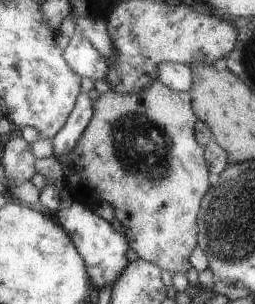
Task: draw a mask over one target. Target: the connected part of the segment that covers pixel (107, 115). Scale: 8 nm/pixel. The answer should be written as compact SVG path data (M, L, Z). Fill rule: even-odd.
M155 80L148 90L140 94L116 94L114 91L108 91L100 94L99 98L93 102L93 115L82 132L82 136L74 145L74 148L60 158L59 162L63 168L63 184L72 195L73 200L82 203L93 210L101 203L108 203L114 211L115 217L120 220L123 233L127 236L129 246L137 254L138 259L142 259L158 266L160 270L172 273L188 274L191 268L190 254L198 246L199 234L199 210L202 208L203 197L210 192L210 182L208 182L208 166L202 156L202 146L198 144L198 137L195 134L195 124L198 116L195 114L191 94L189 92L180 92L172 90L171 87L164 86L163 82Z

